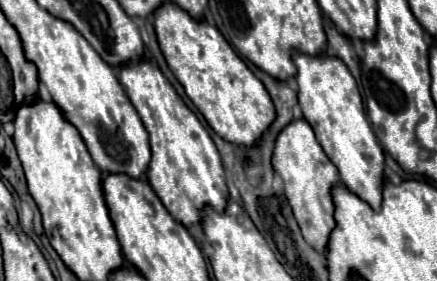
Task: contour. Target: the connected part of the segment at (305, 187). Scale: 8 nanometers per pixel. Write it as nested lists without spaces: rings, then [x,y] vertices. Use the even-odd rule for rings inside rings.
[[[304,118],[292,120],[276,136],[276,144],[272,152],[272,168],[284,180],[284,194],[288,198],[288,204],[292,206],[294,218],[298,220],[298,226],[306,242],[312,248],[324,252],[328,244],[328,236],[334,228],[334,206],[330,198],[330,188],[338,184],[340,178],[336,166],[324,154],[322,146],[314,136],[312,126]]]

